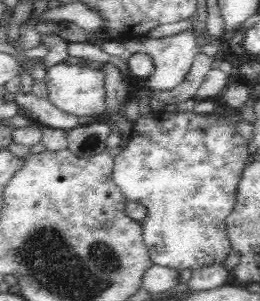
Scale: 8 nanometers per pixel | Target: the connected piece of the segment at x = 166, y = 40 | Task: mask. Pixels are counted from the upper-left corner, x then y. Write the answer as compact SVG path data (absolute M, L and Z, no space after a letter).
M190 29L168 37L129 36L141 43L138 53L152 58L155 70L145 78L146 90L170 91L180 85L191 70L198 51L196 37Z

